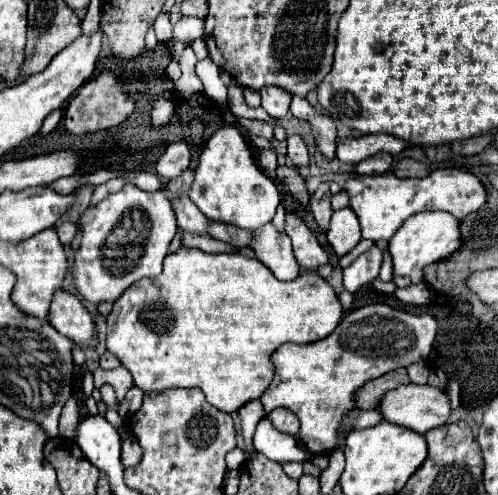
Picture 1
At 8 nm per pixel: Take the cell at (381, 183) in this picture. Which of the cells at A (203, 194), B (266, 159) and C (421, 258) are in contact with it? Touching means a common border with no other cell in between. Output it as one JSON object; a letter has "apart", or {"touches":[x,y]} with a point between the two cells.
{"A":"apart","B":"apart","C":{"touches":[423,211]}}

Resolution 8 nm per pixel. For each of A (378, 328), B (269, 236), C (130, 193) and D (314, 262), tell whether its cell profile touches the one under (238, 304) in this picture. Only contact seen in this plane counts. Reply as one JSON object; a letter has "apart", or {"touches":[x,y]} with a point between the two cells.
{"A":{"touches":[295,343]},"B":{"touches":[275,275]},"C":{"touches":[145,277]},"D":{"touches":[311,271]}}

